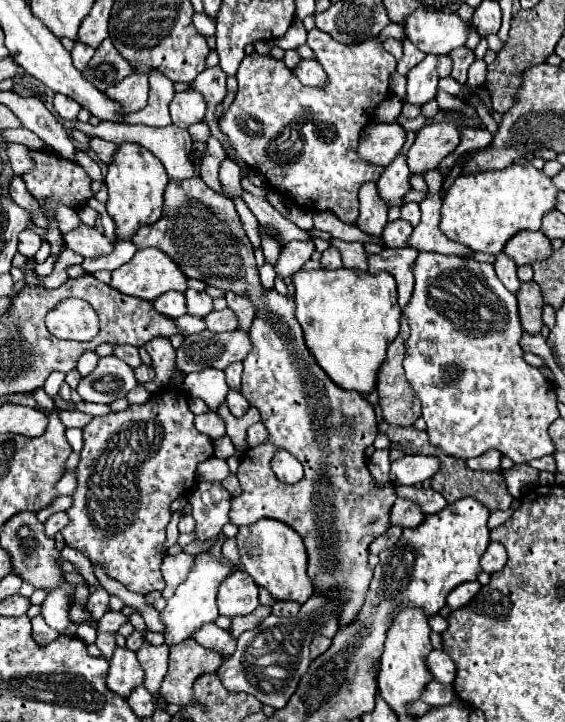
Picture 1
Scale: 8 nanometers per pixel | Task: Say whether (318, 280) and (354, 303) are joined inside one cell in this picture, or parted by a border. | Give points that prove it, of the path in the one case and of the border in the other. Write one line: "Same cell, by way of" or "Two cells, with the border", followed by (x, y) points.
Same cell, by way of (333, 300)

